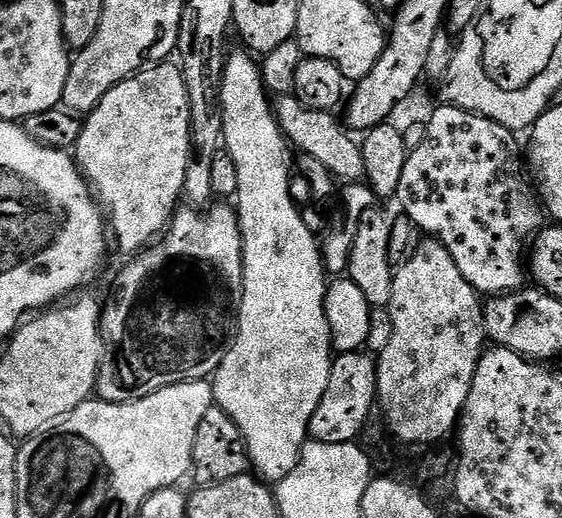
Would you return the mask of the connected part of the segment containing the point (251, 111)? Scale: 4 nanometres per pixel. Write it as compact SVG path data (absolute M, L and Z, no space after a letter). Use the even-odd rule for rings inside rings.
M231 50L227 54L226 65L222 68L222 88L220 89L222 141L225 150L232 157L232 161L236 161L236 173L240 173L236 210L238 213L238 224L242 229L242 301L238 304L238 325L234 341L230 344L230 348L226 350L224 361L218 366L218 370L212 376L212 386L216 406L224 413L228 413L228 417L232 417L232 421L236 421L236 425L244 437L246 451L250 455L253 470L267 484L277 485L281 479L288 477L288 473L292 473L292 469L296 469L298 458L302 456L302 446L308 442L312 413L316 413L316 405L320 405L320 397L324 397L324 389L328 389L328 377L330 376L330 365L332 362L331 331L325 317L328 272L324 262L323 248L320 246L316 235L309 231L308 226L302 220L302 211L300 207L294 204L294 199L290 196L290 169L292 173L292 168L296 163L295 156L293 154L290 156L292 144L286 139L282 127L278 124L278 119L275 115L275 104L268 94L265 84L262 83L262 69L259 60L253 54L247 53L245 50L242 51Z

